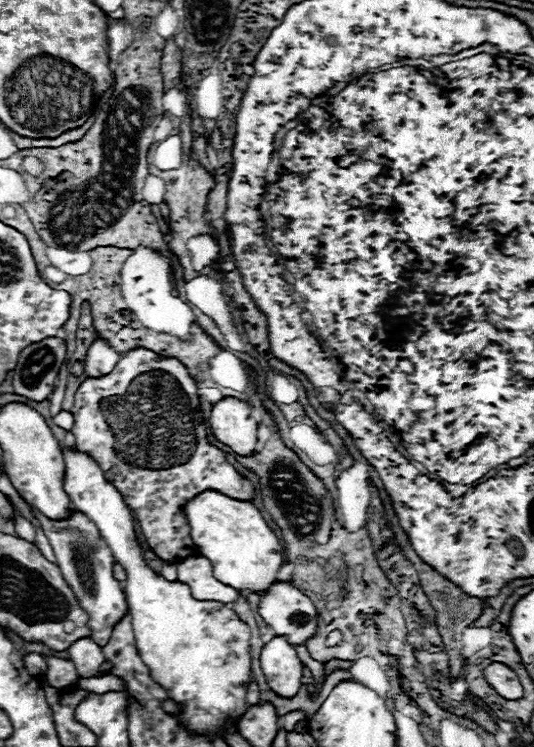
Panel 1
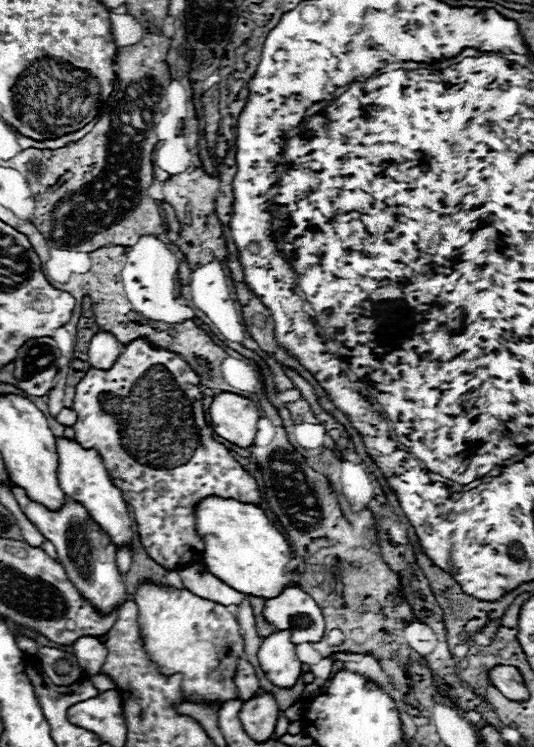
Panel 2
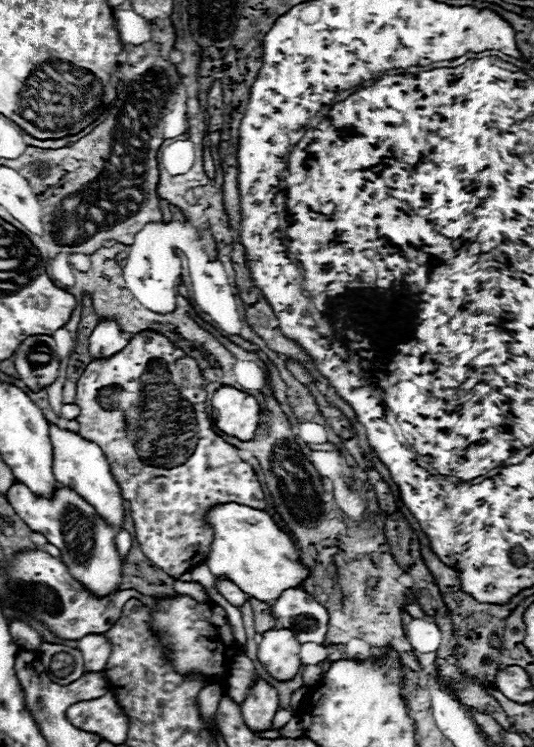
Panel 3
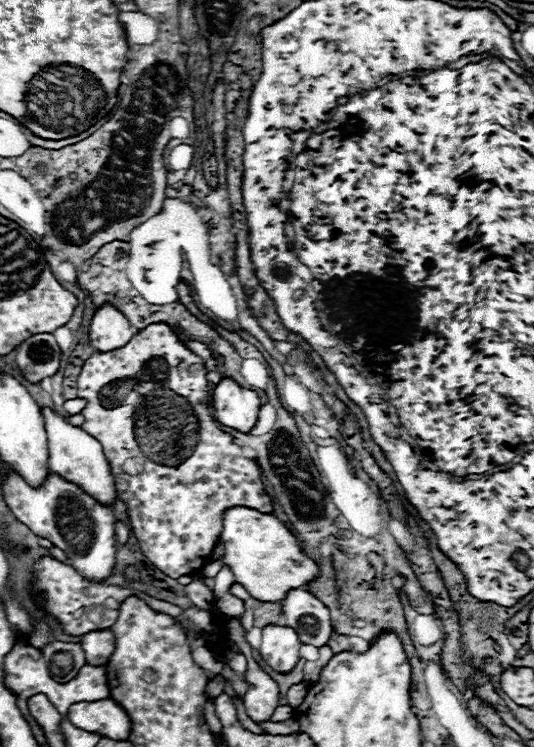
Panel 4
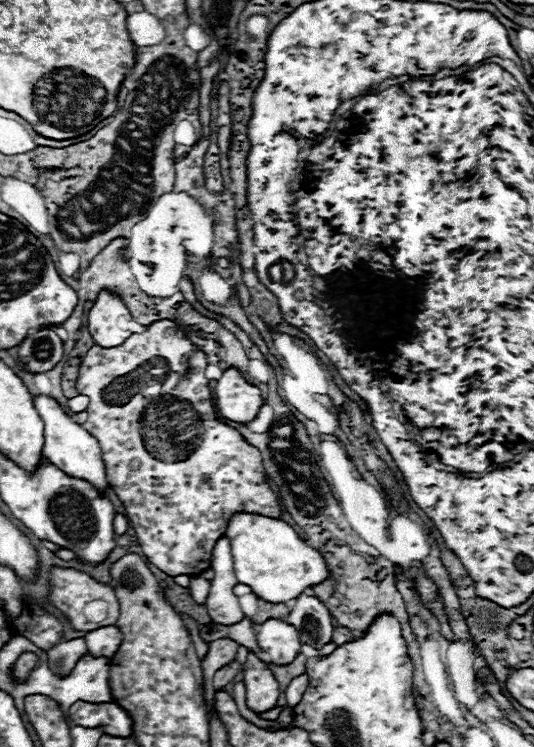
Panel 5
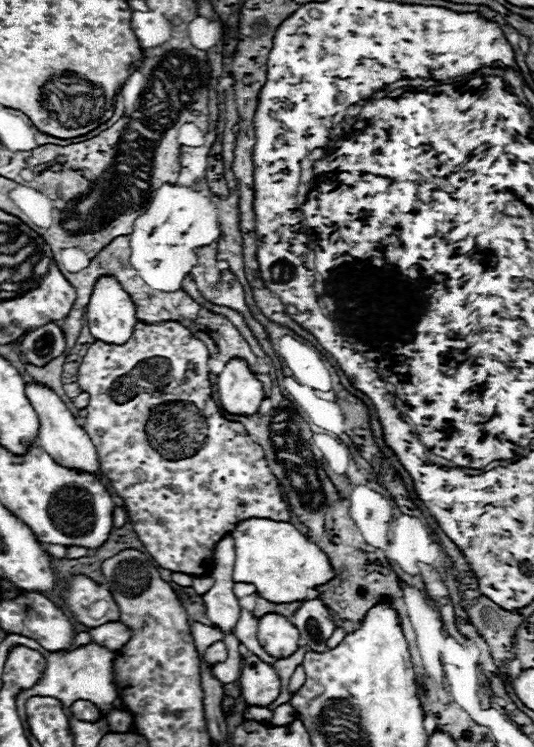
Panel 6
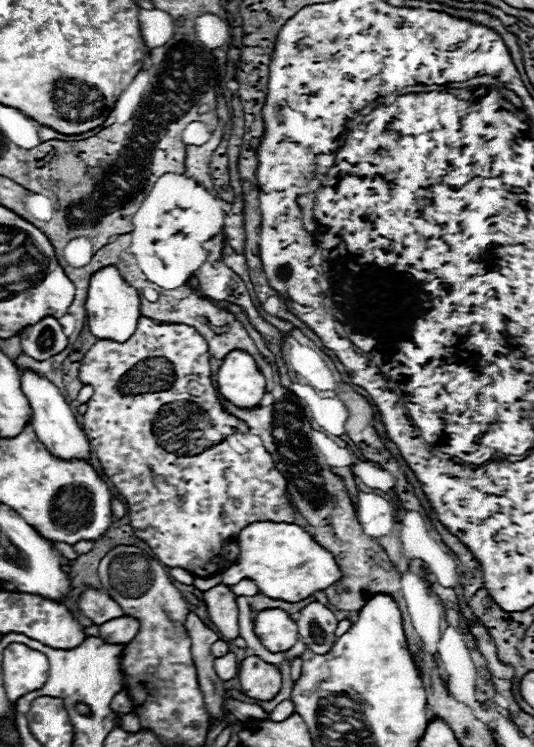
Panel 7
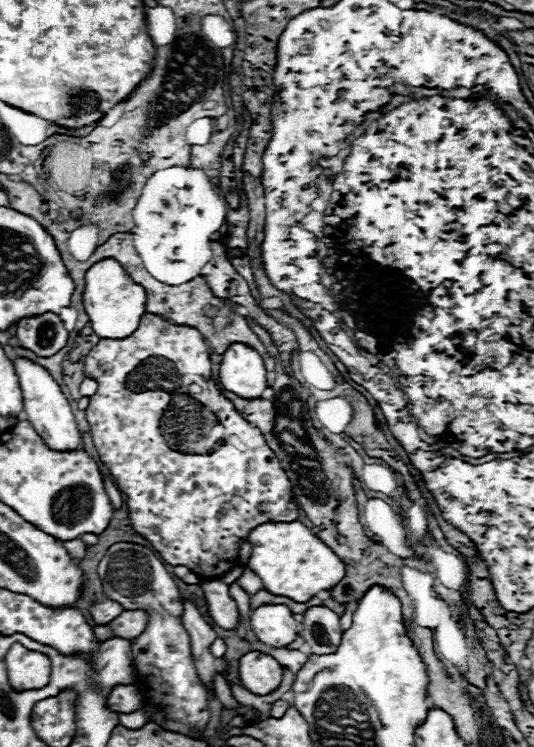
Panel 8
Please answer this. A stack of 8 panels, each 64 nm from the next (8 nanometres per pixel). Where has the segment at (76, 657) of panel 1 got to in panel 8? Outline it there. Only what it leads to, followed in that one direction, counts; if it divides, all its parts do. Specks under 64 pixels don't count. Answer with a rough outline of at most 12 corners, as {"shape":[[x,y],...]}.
{"shape":[[124,610],[110,628],[134,640],[146,630],[144,610]]}

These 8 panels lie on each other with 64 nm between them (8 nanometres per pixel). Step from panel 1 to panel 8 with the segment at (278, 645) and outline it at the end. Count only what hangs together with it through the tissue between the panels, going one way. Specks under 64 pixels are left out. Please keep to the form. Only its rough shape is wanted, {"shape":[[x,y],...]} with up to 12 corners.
{"shape":[[284,604],[250,614],[260,642],[284,648],[296,640],[294,614]]}

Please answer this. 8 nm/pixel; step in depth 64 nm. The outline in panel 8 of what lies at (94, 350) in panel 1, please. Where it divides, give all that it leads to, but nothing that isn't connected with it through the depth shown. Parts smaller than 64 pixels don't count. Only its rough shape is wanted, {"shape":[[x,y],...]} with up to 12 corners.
{"shape":[[104,258],[84,276],[82,302],[100,338],[130,336],[146,290]]}

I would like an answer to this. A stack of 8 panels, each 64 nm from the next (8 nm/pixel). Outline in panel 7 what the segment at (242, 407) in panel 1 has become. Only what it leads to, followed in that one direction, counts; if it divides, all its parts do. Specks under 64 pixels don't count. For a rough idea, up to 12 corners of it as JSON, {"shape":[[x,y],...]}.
{"shape":[[232,350],[218,390],[232,404],[260,404],[266,380],[248,352]]}

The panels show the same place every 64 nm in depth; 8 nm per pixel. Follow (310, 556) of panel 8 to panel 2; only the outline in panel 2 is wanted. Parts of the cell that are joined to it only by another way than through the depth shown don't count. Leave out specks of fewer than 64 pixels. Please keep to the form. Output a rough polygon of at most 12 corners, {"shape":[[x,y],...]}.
{"shape":[[198,504],[204,564],[276,598],[294,584],[288,540],[254,504]]}

